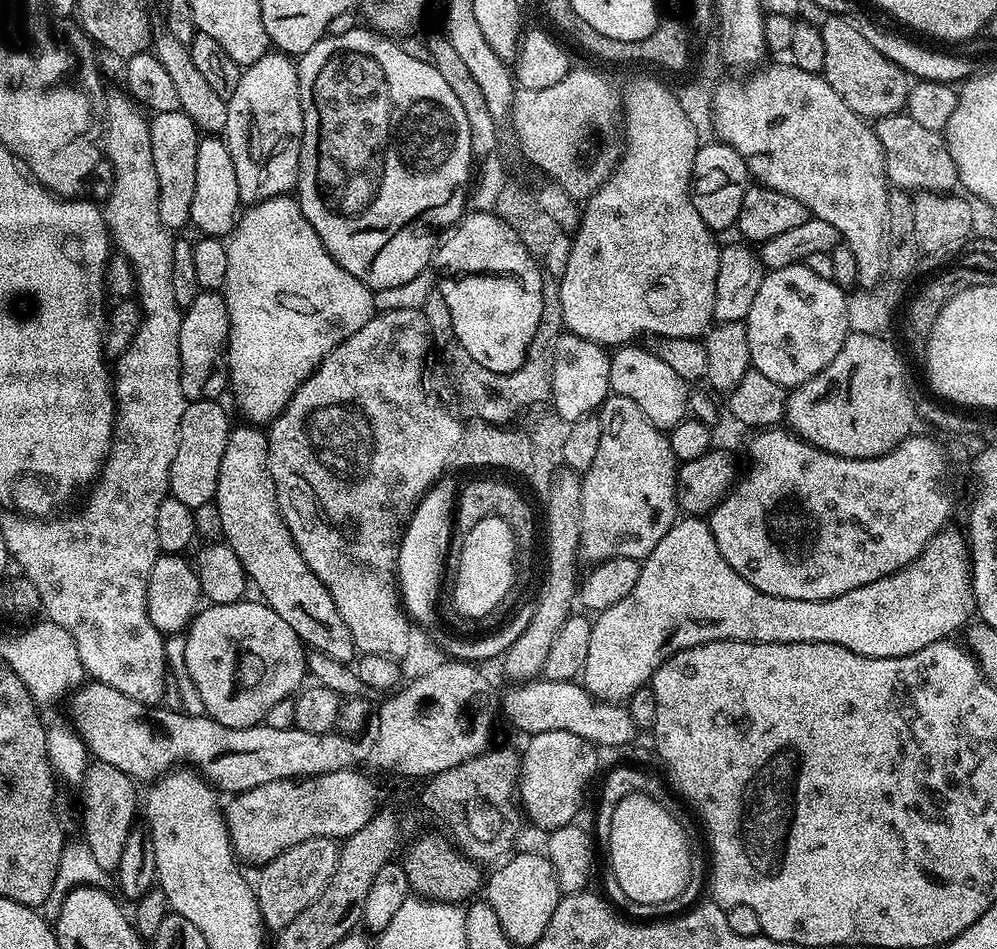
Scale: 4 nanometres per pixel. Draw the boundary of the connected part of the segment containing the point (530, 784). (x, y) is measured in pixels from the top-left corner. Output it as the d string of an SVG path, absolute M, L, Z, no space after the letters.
M566 730L538 732L529 740L532 741L528 749L523 750L520 761L518 800L524 803L522 812L526 820L551 834L556 828L577 819L576 811L580 808L584 787L596 772L597 749L578 734L570 734Z

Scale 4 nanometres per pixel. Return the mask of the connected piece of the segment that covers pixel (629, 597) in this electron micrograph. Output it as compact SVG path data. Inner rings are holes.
M685 515L683 518L677 519L671 530L662 538L662 542L658 542L658 546L654 546L652 553L644 557L638 574L638 586L634 586L634 590L630 590L630 594L626 594L626 598L622 598L622 602L610 606L592 620L590 651L586 654L582 683L589 695L597 701L624 702L634 694L634 690L645 687L655 676L657 670L676 652L715 640L751 640L753 644L826 642L827 644L846 646L846 650L854 650L854 654L873 656L874 658L909 656L926 646L938 643L940 640L948 640L951 637L951 632L958 631L960 627L961 631L973 619L975 612L976 604L975 598L972 596L972 558L969 555L969 541L963 531L962 533L955 532L952 526L945 527L937 533L932 541L921 550L918 559L911 560L904 568L899 568L894 574L890 574L886 578L878 578L878 582L870 582L866 586L855 588L846 594L838 594L829 600L799 600L798 598L778 598L774 594L766 594L762 590L750 586L750 582L746 582L746 578L742 578L742 574L738 574L738 570L734 570L734 566L730 566L730 562L726 562L726 558L722 558L722 554L714 542L714 534L708 528L707 519Z

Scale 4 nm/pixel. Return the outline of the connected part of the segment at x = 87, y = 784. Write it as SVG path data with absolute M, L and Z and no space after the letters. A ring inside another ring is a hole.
M93 759L85 767L78 787L80 800L84 803L80 808L80 816L84 819L83 843L88 845L90 854L94 854L94 862L98 862L102 870L115 873L118 858L122 858L126 844L126 834L134 820L132 814L138 810L137 785L126 774L122 774L122 770L114 770L114 766Z

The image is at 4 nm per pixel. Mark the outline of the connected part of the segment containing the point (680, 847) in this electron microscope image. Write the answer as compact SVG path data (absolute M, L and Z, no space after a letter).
M636 792L622 798L609 823L610 836L606 849L608 860L612 863L612 876L621 894L636 904L668 904L678 899L692 880L692 852L688 849L688 836L683 826L655 799L655 795L646 792Z

